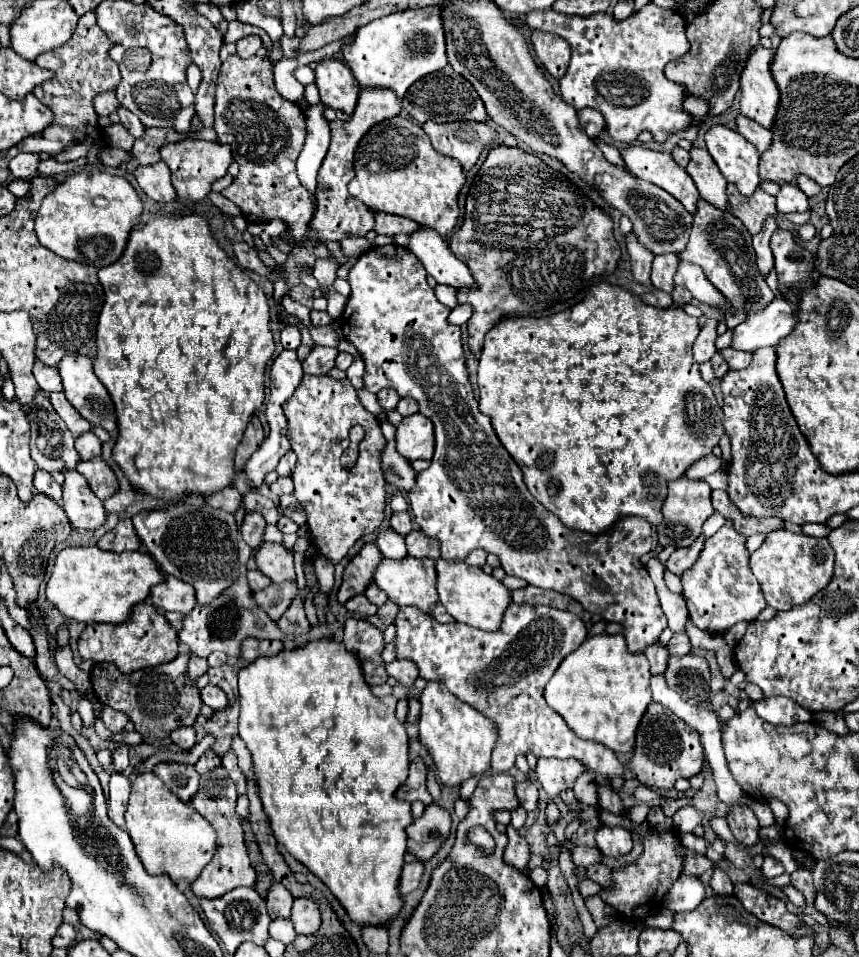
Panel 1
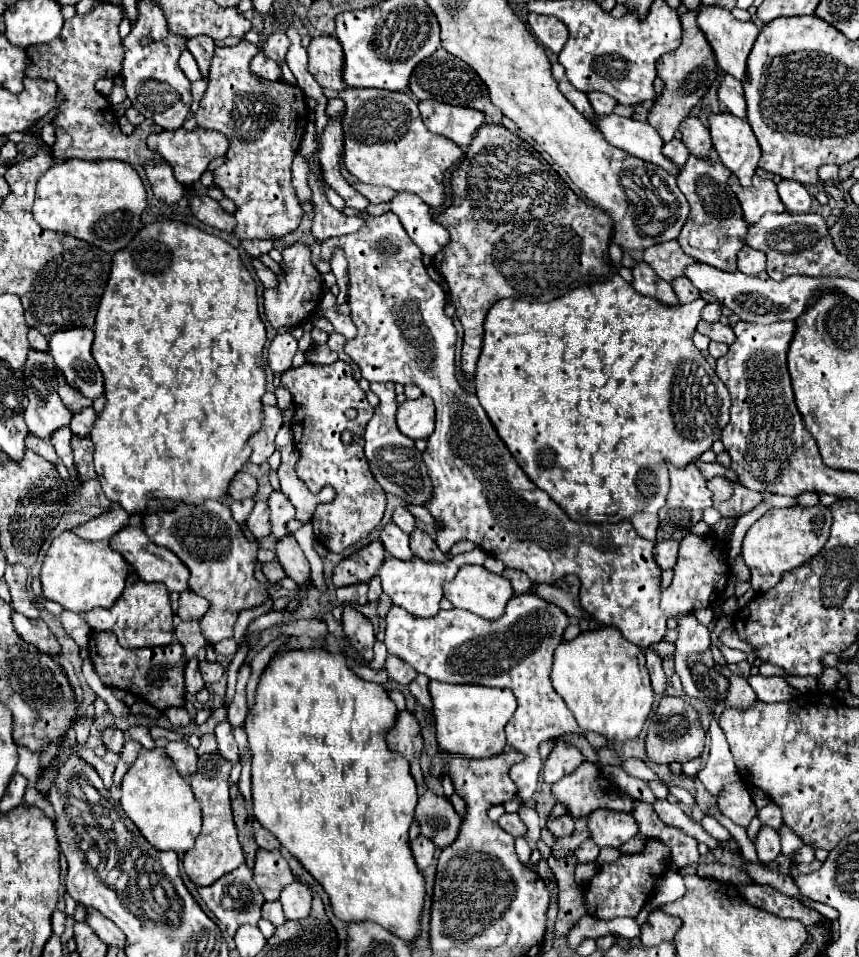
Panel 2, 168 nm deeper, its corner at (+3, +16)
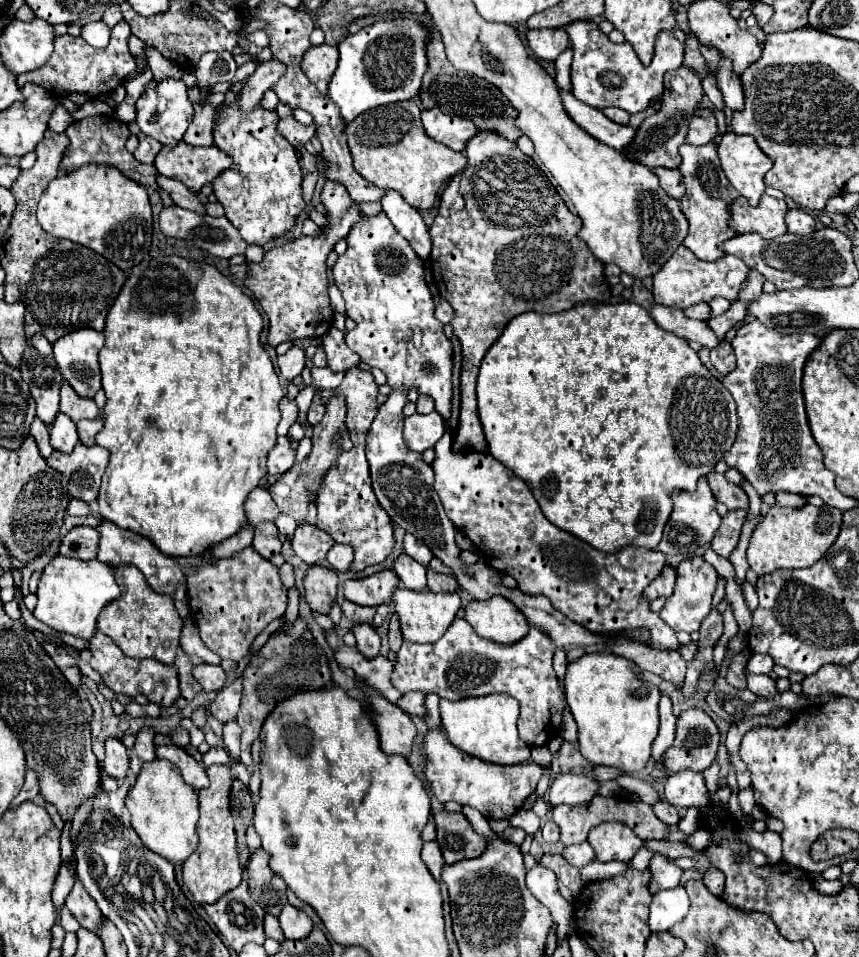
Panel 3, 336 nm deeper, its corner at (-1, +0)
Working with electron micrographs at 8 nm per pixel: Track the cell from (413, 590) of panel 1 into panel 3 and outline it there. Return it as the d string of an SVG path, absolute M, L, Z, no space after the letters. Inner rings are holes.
M399 588L395 592L393 604L395 604L395 612L401 618L403 638L409 642L437 642L445 634L449 624L455 620L461 608L461 600L457 594L455 596L435 596L433 592L407 592L405 588Z

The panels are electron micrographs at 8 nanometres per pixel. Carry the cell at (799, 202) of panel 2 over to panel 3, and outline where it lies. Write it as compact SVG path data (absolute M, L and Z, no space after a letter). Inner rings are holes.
M791 208L785 216L785 222L787 222L787 232L799 234L799 236L807 236L807 234L815 232L815 226L817 226L815 218L801 208Z

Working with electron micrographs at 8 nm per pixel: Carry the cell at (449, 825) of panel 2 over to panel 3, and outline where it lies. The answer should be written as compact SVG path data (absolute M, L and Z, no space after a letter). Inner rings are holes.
M441 810L433 814L433 820L437 824L437 840L447 864L477 858L485 852L487 840L473 830L461 812Z

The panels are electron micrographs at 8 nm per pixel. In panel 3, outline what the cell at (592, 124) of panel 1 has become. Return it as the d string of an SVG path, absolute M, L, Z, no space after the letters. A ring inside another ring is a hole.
M605 108L603 110L603 114L607 116L607 118L611 118L613 122L619 122L619 124L627 124L629 122L629 114L625 112L625 110L621 110L621 108Z

